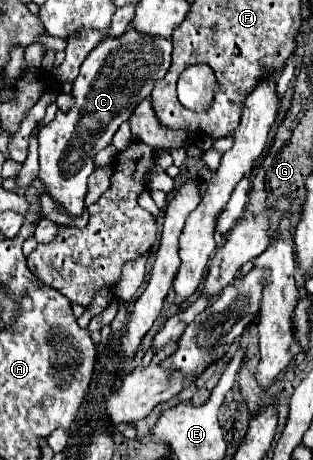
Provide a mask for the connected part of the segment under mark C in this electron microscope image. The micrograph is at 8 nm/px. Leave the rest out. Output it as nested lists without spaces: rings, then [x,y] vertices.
[[[133,28],[117,38],[101,40],[85,58],[71,92],[75,106],[67,114],[59,112],[55,120],[39,132],[39,180],[45,186],[45,194],[69,216],[79,218],[85,210],[83,200],[87,194],[87,178],[95,170],[95,154],[111,144],[117,128],[129,120],[139,102],[151,96],[155,82],[167,74],[169,66],[171,40],[139,34],[139,30]]]

